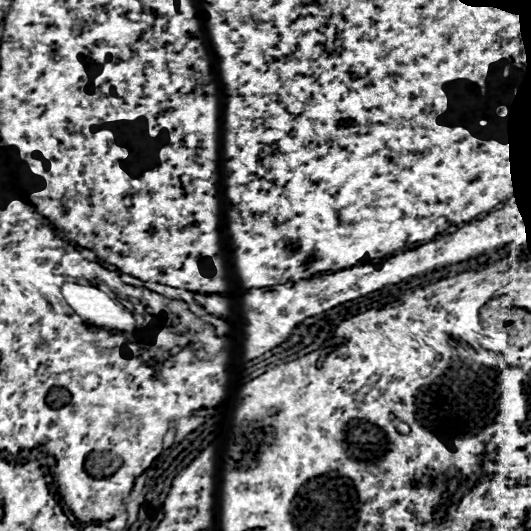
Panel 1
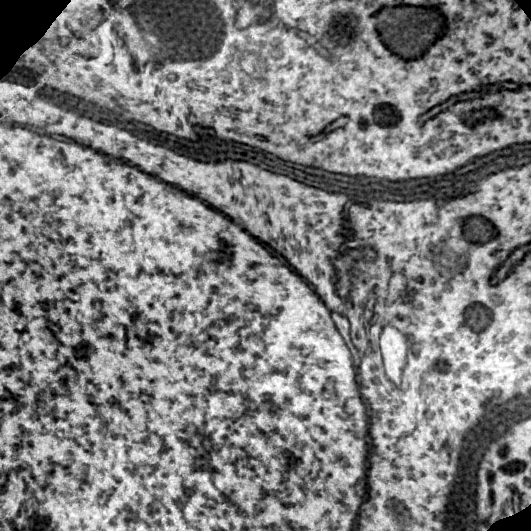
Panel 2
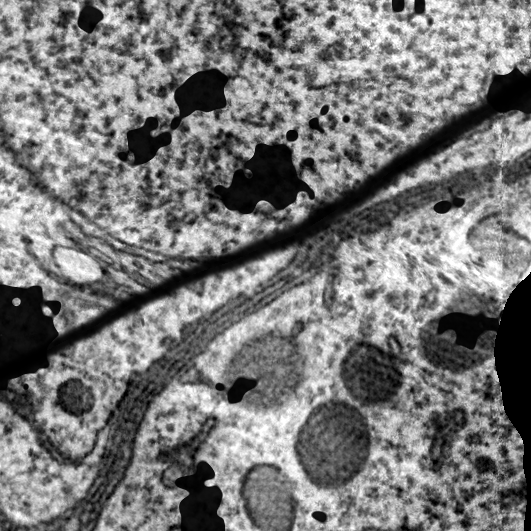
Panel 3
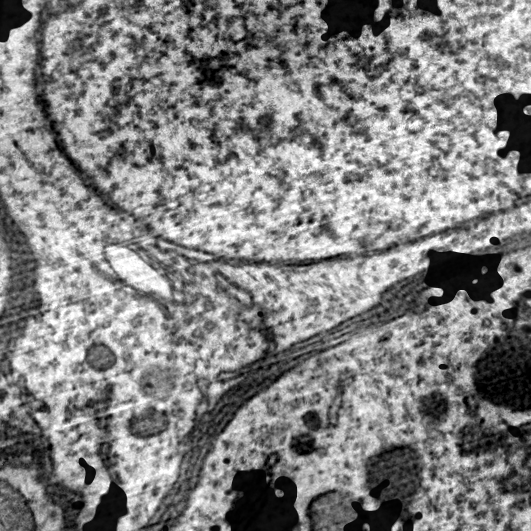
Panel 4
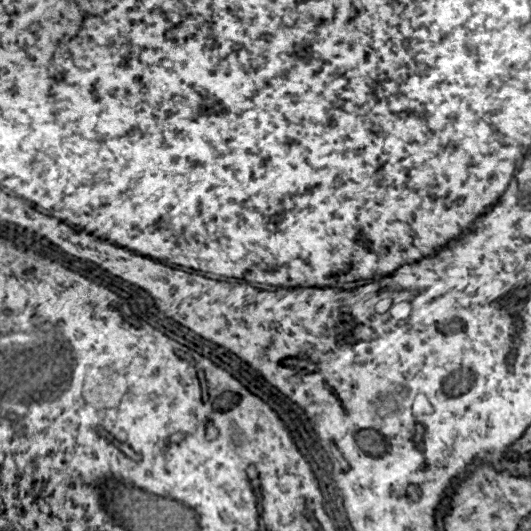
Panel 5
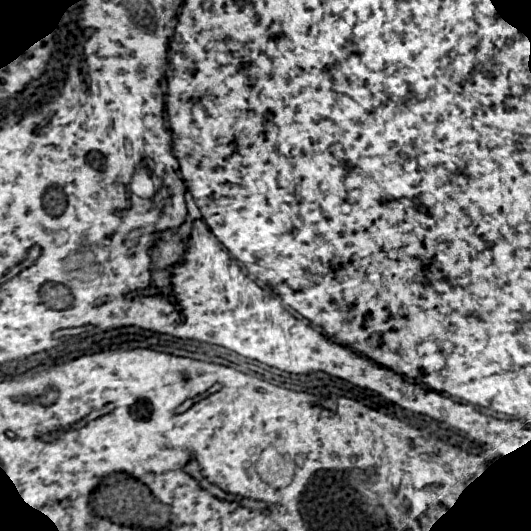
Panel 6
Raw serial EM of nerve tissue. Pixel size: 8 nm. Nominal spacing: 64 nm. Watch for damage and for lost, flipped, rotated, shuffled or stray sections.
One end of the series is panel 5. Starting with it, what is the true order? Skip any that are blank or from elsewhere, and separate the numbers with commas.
5, 6, 2, 4, 1, 3

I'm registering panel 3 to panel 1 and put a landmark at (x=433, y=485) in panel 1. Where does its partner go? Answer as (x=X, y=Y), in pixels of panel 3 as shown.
(x=434, y=419)

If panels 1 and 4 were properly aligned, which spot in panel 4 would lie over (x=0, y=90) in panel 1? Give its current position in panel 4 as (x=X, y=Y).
(x=51, y=47)

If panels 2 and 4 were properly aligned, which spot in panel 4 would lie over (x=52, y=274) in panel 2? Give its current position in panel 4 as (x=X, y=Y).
(x=438, y=97)

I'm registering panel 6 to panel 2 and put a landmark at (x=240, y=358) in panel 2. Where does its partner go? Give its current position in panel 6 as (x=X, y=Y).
(x=295, y=174)

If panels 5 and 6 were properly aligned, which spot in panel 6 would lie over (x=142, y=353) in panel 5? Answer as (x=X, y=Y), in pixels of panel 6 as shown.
(x=278, y=416)

